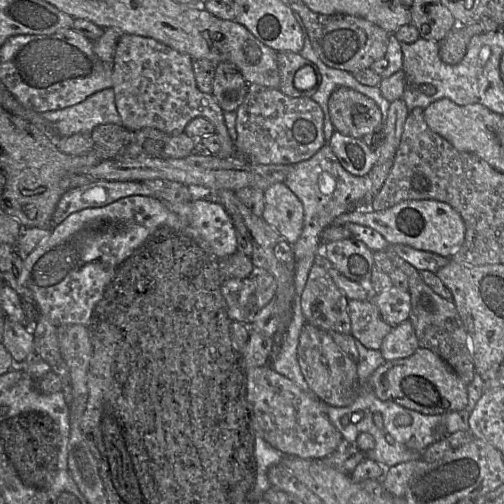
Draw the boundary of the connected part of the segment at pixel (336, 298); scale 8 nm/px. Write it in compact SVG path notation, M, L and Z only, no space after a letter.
M312 265L300 300L303 316L308 323L324 331L351 333L347 311L349 299L321 265Z

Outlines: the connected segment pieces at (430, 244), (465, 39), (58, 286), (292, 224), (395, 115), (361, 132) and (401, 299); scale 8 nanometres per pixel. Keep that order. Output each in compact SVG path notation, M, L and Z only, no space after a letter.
M405 200L383 211L352 211L340 214L331 225L344 226L355 223L379 232L390 245L404 244L418 250L451 257L463 243L465 224L458 211L445 202L437 200Z
M456 20L456 26L453 27L443 39L438 41L439 57L444 63L449 65L456 65L460 63L466 54L467 47L471 38L475 35L482 34L485 32L480 21L472 22L470 24L457 24L458 22Z
M135 195L135 196L127 196L127 197L118 199L100 208L83 209L78 212L74 212L70 214L60 224L53 226L50 231L49 236L41 244L39 244L28 255L23 255L24 256L23 272L25 276L25 283L26 283L26 286L29 288L29 290L31 291L35 304L37 305L41 314L45 316L56 327L59 327L62 325L69 325L69 324L82 324L82 325L87 326L95 306L103 298L105 289L113 280L118 267L125 260L127 260L138 248L144 245L146 241L150 238L150 236L161 226L169 226L177 230L185 230L185 229L188 229L188 227L190 227L202 238L202 240L204 241L210 253L217 259L225 258L237 252L237 234L238 233L233 224L233 221L230 215L228 214L228 212L222 206L222 204L211 199L196 198L196 199L191 200L188 203L164 204L153 196Z
M284 183L271 185L264 191L264 195L262 218L293 245L303 229L302 202Z
M402 99L390 103L385 121L385 140L378 154L378 163L394 160L409 112Z
M339 87L329 97L328 109L335 131L361 139L382 124L375 101L351 88Z
M393 286L382 293L372 294L370 301L378 307L382 319L392 327L409 320L411 299L408 290Z

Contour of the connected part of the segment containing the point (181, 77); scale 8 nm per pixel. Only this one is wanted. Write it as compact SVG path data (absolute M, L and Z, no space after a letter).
M122 33L112 62L112 89L122 125L129 130L150 127L168 134L178 134L196 117L204 117L215 126L220 139L220 151L216 154L229 158L236 154L224 121L224 111L210 93L201 92L196 85L192 59L158 40L134 34Z

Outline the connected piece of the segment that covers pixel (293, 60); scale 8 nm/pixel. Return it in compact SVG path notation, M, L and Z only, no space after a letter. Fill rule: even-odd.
M291 51L277 52L276 61L280 75L280 84L278 89L283 94L293 98L311 98L321 81L321 75L316 65L303 58L299 53L294 53ZM305 65L309 65L313 68L316 76L316 85L309 90L300 91L295 88L293 82L296 72Z

